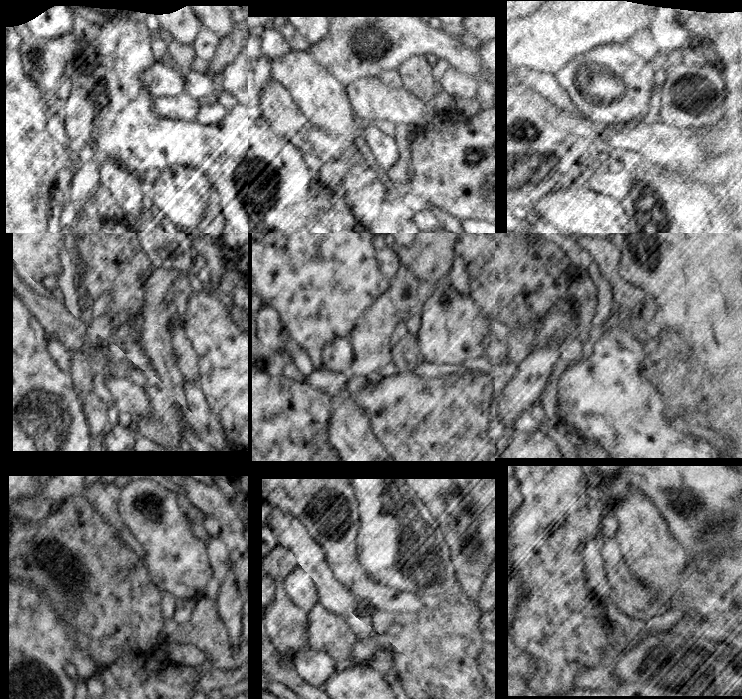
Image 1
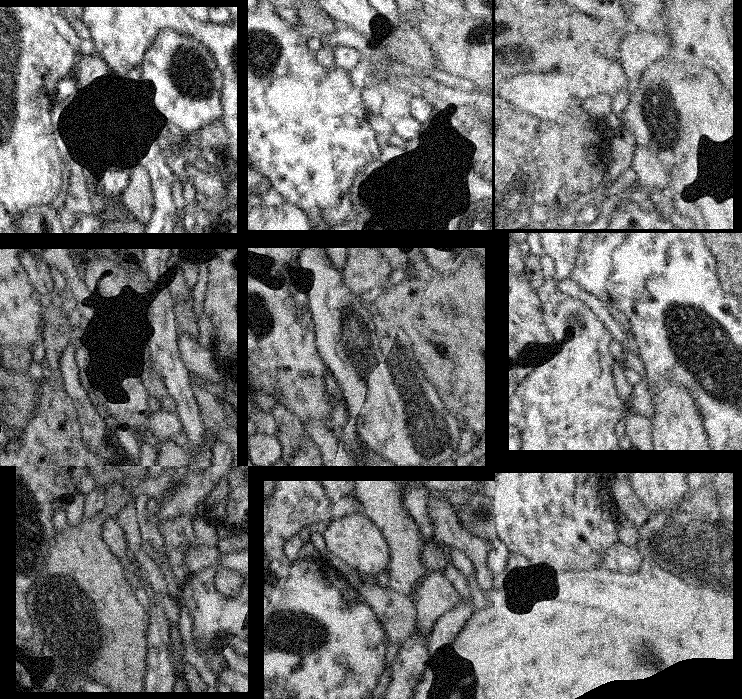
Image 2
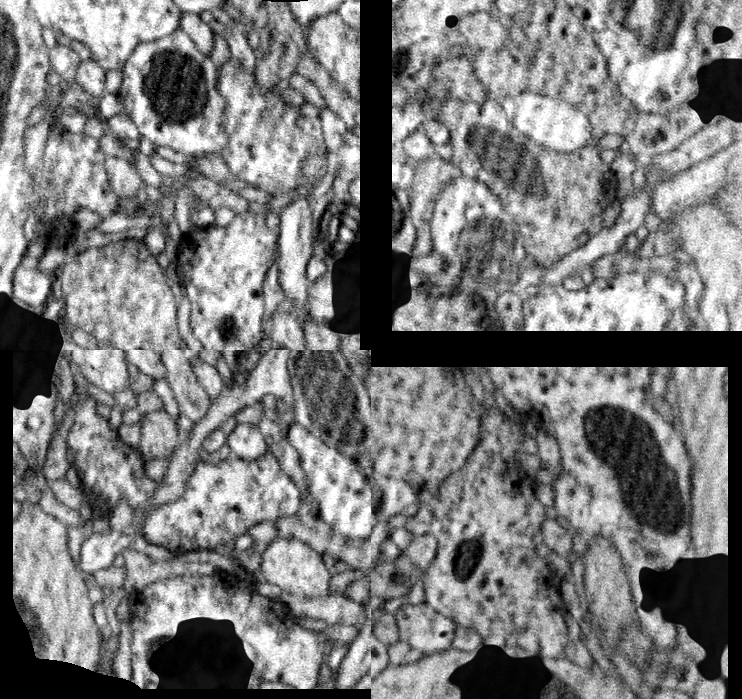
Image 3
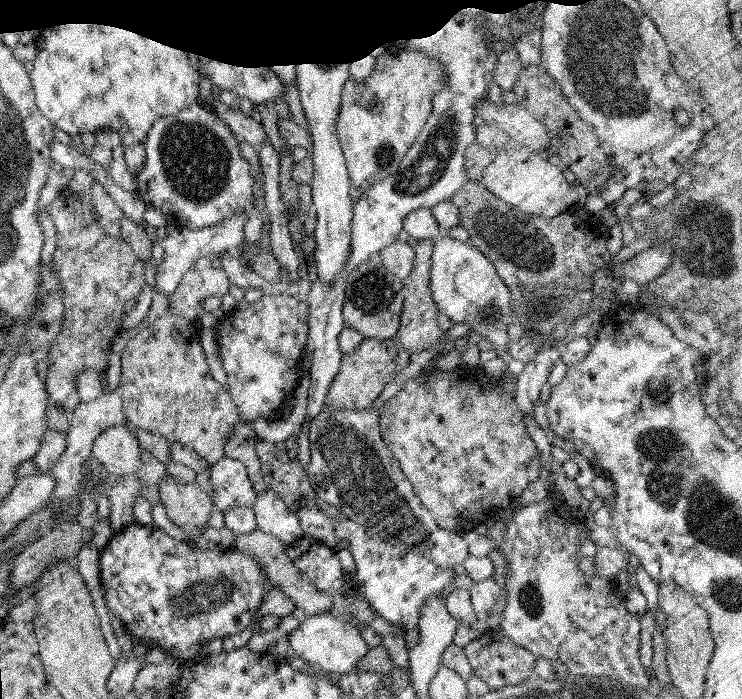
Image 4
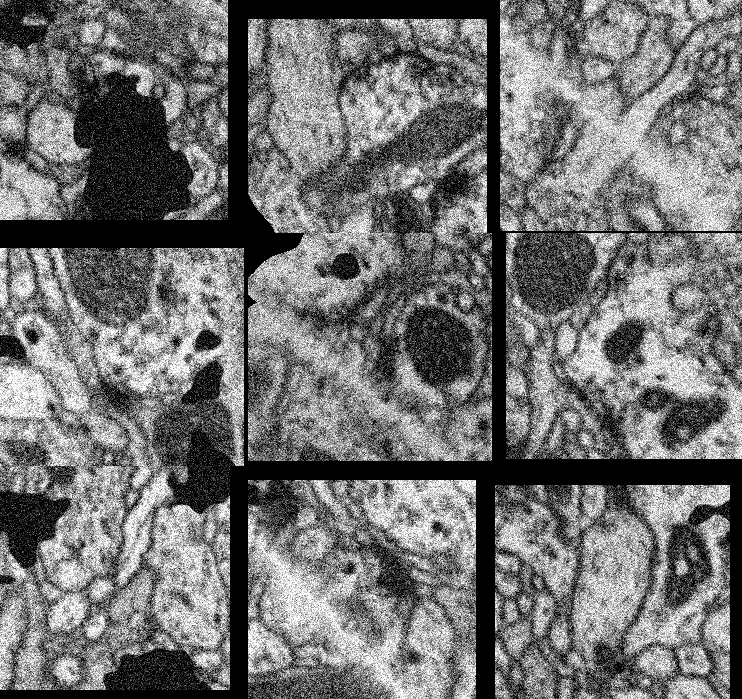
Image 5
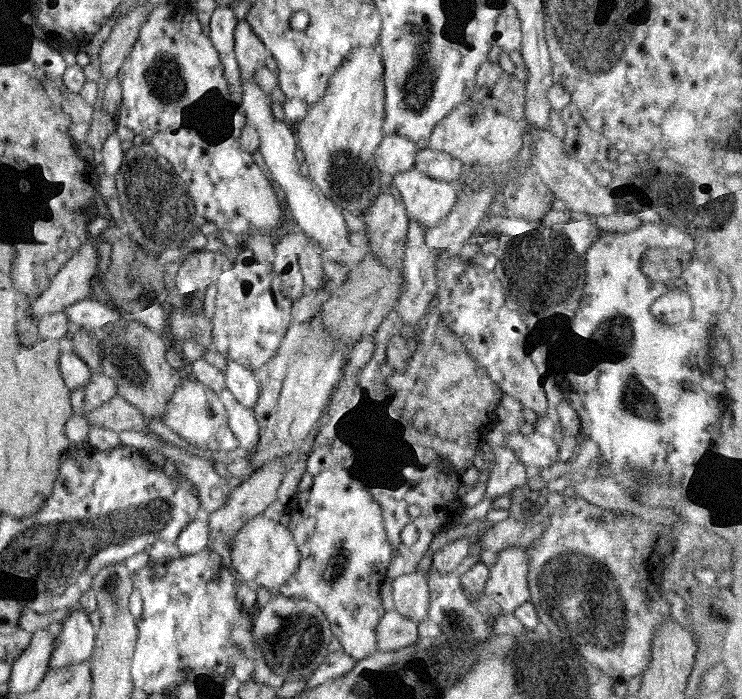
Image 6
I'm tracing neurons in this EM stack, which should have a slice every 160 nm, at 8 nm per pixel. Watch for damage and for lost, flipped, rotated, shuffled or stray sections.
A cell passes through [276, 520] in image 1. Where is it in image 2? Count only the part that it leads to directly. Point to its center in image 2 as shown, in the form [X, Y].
[382, 497]

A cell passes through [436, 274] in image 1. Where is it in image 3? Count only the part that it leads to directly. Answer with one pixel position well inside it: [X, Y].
[429, 176]

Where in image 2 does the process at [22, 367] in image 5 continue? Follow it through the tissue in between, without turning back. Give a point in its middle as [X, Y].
[556, 97]

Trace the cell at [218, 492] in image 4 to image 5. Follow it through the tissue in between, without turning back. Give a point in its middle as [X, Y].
[508, 221]

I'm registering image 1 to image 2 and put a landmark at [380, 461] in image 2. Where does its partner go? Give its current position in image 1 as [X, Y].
[381, 592]

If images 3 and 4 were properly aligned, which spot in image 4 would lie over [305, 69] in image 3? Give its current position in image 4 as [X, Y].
[323, 137]

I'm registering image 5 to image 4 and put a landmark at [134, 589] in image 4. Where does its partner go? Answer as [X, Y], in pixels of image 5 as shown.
[388, 117]

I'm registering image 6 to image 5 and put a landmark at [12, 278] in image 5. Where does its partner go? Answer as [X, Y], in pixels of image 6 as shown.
[491, 25]

